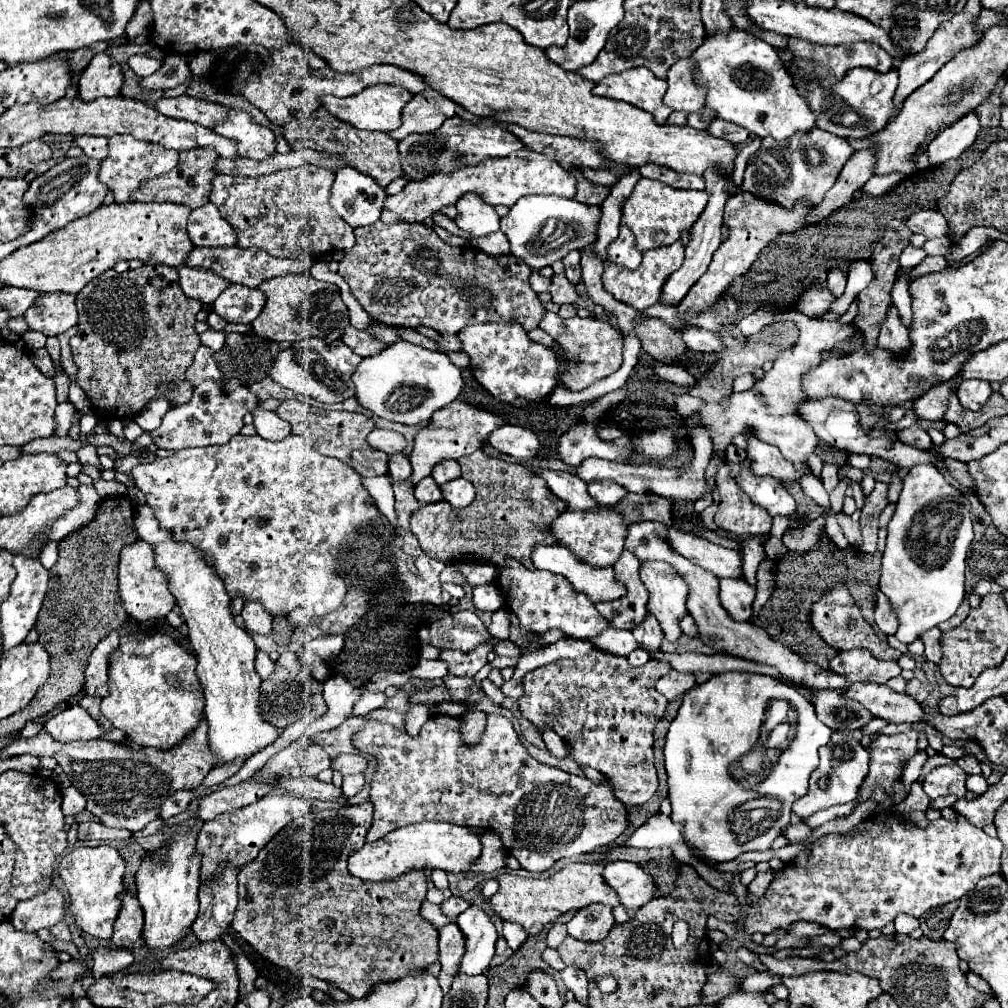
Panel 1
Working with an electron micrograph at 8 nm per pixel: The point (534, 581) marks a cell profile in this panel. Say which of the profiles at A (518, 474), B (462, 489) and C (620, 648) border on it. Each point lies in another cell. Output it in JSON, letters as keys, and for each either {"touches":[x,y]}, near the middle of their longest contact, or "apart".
{"A":{"touches":[518,562]},"B":"apart","C":{"touches":[598,633]}}

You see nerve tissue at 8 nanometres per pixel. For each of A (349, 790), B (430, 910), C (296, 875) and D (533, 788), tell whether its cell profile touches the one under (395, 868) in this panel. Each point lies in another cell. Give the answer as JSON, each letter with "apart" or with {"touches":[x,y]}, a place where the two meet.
{"A":"apart","B":"apart","C":{"touches":[374,881]},"D":{"touches":[419,822]}}

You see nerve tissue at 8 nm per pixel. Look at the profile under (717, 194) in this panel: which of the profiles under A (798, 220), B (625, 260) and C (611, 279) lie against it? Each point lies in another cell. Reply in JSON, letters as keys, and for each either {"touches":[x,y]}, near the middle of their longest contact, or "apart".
{"A":{"touches":[703,274]},"B":"apart","C":{"touches":[672,273]}}

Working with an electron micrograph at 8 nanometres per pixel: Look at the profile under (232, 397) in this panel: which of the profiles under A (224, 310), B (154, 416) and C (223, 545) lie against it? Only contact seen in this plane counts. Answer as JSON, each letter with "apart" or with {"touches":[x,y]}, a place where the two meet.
{"A":"apart","B":{"touches":[161,420]},"C":{"touches":[208,445]}}

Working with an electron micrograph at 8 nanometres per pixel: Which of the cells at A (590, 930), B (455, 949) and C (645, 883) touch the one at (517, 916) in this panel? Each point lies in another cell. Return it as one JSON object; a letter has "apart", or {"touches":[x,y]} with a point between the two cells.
{"A":{"touches":[591,904]},"B":"apart","C":{"touches":[608,885]}}

